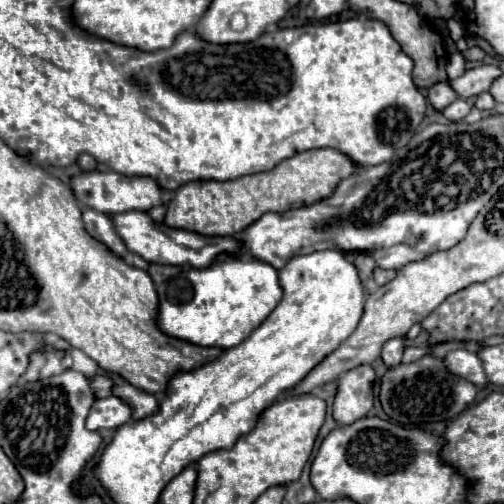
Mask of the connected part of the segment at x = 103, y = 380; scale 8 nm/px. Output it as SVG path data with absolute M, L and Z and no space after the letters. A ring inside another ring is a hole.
M92 376L90 380L90 388L92 388L92 394L94 398L106 398L112 394L112 386L114 386L114 380L108 378L108 376Z

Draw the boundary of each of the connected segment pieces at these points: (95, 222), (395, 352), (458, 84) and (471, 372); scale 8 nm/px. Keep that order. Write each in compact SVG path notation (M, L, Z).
M88 208L88 210L82 212L82 220L84 220L84 226L86 226L90 236L94 236L96 240L104 242L114 254L126 256L128 250L126 250L122 238L118 236L118 232L116 232L116 228L114 228L114 224L112 224L108 214Z
M390 338L384 346L382 346L382 360L388 368L398 366L402 360L402 352L404 352L404 338Z
M478 66L478 68L464 72L460 78L450 80L450 86L460 98L470 98L482 92L488 92L492 80L496 80L500 74L502 70L496 66Z
M452 350L444 356L444 366L460 376L460 378L466 378L478 386L484 386L486 384L486 374L484 374L484 368L482 368L482 362L478 360L476 354L468 352L468 350Z

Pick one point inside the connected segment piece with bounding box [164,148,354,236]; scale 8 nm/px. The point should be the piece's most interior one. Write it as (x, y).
(212, 208)

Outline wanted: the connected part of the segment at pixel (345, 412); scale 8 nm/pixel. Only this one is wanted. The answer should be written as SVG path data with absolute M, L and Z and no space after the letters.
M358 366L348 370L340 382L338 392L332 406L332 416L338 424L352 424L368 414L372 408L372 382L374 382L372 366Z

